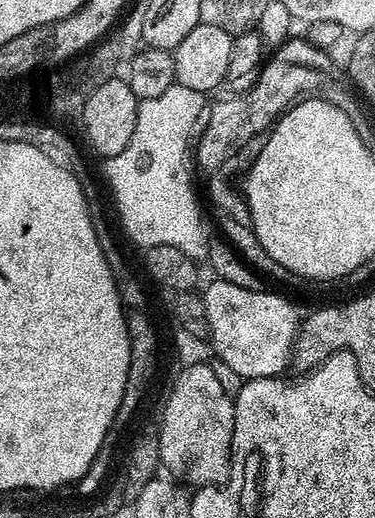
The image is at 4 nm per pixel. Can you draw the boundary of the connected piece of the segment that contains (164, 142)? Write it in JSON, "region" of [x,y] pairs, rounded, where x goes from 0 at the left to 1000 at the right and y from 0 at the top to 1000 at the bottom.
{"region":[[[469,162],[445,170],[435,185],[373,191],[360,255],[349,255],[339,286],[277,315],[312,405],[323,411],[323,436],[336,456],[373,479],[477,479],[477,486],[517,502],[544,500],[557,488],[563,459],[547,454],[536,398],[525,392],[515,336],[504,330],[509,268],[549,218],[547,195],[552,183],[541,178]]]}

